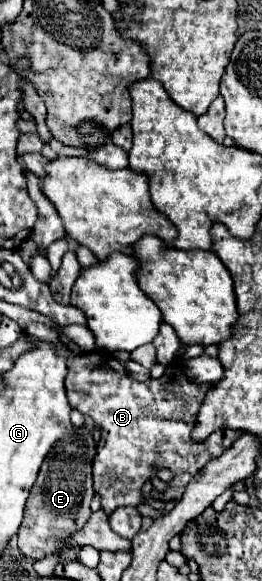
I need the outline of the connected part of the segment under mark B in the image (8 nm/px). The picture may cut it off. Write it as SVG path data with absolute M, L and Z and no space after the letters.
M85 352L79 356L71 356L69 362L69 374L65 378L65 386L67 386L67 394L69 394L69 404L71 408L79 410L83 416L93 418L99 426L101 426L101 440L97 444L97 454L95 454L95 462L93 462L93 482L95 482L95 490L101 494L101 508L111 514L117 506L129 506L129 504L139 504L139 496L141 496L141 486L143 482L149 478L149 470L151 466L155 468L167 468L173 472L173 480L167 482L167 490L159 492L159 500L167 502L167 500L177 500L181 498L183 488L187 486L187 482L215 456L221 456L227 448L231 448L231 444L243 434L241 430L217 430L213 432L207 440L203 442L195 442L191 438L191 432L195 428L196 415L199 411L203 399L186 401L181 391L176 389L179 395L177 402L155 402L155 394L157 398L161 396L161 400L165 398L175 398L175 392L159 388L153 390L149 388L149 382L137 382L131 376L127 376L127 370L123 368L123 364L109 356L109 352Z

